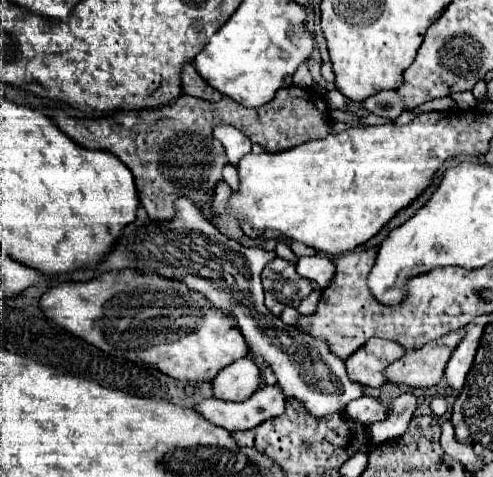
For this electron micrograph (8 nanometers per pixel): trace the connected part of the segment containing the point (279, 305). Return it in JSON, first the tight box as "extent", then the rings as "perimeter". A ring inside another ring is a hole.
{"extent":[261,258,311,314],"perimeter":[[[275,258],[261,272],[265,288],[265,306],[273,314],[281,314],[287,306],[299,306],[299,302],[311,294],[311,286],[295,272],[295,264]]]}

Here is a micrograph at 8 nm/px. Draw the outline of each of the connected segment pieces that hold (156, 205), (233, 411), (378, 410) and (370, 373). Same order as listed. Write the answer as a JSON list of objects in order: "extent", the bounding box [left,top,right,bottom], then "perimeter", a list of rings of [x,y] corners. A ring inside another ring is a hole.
[{"extent":[49,86,329,218],"perimeter":[[[299,86],[277,90],[275,98],[259,108],[241,106],[229,96],[223,96],[219,102],[207,102],[181,94],[175,102],[161,108],[121,110],[95,120],[71,118],[63,108],[51,108],[49,112],[55,114],[57,126],[77,144],[91,150],[107,150],[133,172],[139,200],[151,218],[169,218],[173,214],[173,202],[181,194],[191,196],[201,206],[205,194],[223,178],[221,170],[229,160],[223,144],[211,134],[219,124],[235,126],[265,150],[287,150],[299,142],[329,134],[327,102],[315,90]]]},{"extent":[195,386,285,432],"perimeter":[[[263,386],[245,402],[225,402],[217,398],[201,400],[195,408],[205,420],[229,432],[249,430],[261,422],[279,416],[285,410],[285,396],[277,386]]]},{"extent":[345,396,387,426],"perimeter":[[[361,396],[361,398],[347,404],[345,414],[349,418],[353,418],[355,422],[363,424],[363,426],[369,426],[373,422],[383,420],[387,416],[387,408],[379,400],[371,398],[371,396]]]},{"extent":[347,338,405,388],"perimeter":[[[373,338],[373,342],[367,342],[353,358],[347,358],[347,376],[351,382],[357,382],[361,386],[373,386],[379,388],[385,384],[383,370],[389,362],[401,358],[405,350],[397,346],[397,342],[385,342],[379,338]]]}]

